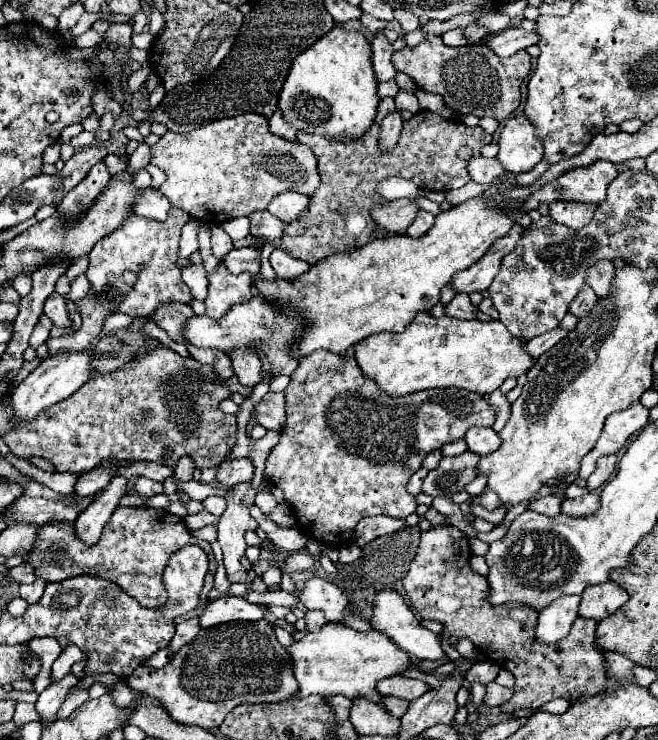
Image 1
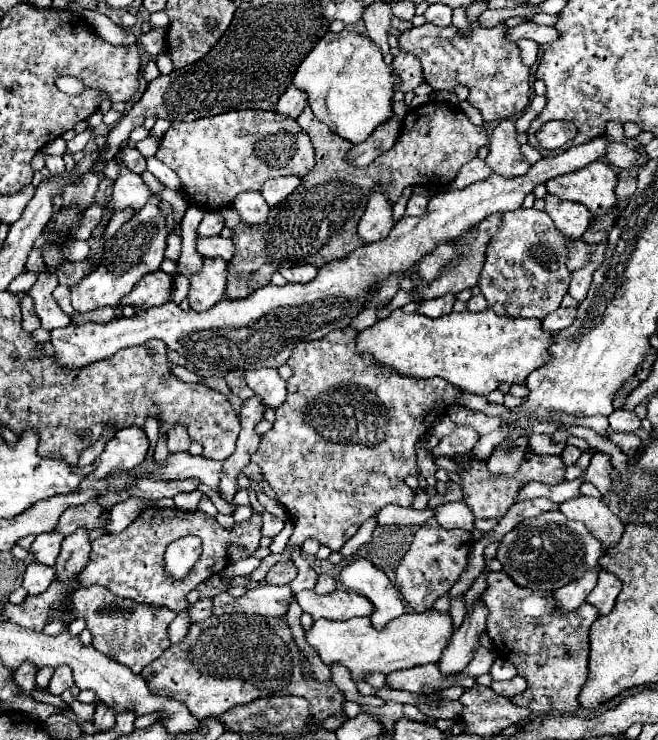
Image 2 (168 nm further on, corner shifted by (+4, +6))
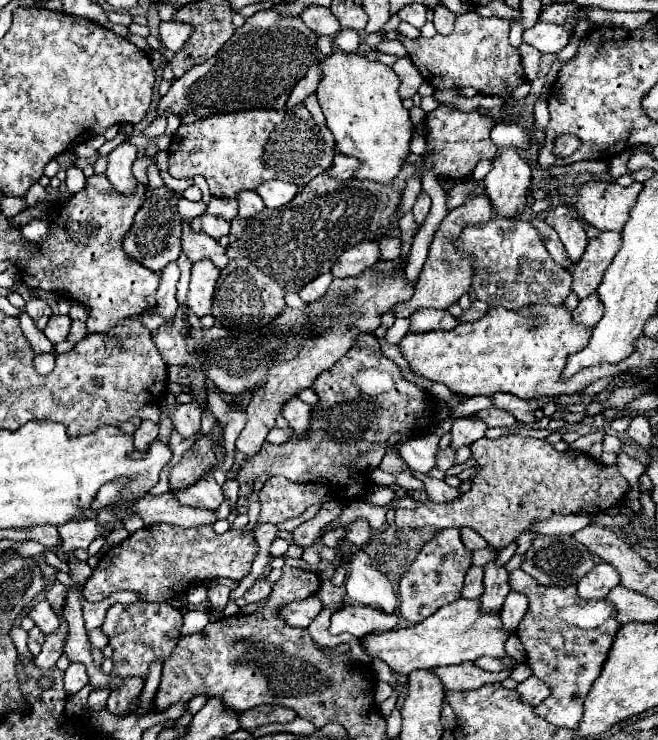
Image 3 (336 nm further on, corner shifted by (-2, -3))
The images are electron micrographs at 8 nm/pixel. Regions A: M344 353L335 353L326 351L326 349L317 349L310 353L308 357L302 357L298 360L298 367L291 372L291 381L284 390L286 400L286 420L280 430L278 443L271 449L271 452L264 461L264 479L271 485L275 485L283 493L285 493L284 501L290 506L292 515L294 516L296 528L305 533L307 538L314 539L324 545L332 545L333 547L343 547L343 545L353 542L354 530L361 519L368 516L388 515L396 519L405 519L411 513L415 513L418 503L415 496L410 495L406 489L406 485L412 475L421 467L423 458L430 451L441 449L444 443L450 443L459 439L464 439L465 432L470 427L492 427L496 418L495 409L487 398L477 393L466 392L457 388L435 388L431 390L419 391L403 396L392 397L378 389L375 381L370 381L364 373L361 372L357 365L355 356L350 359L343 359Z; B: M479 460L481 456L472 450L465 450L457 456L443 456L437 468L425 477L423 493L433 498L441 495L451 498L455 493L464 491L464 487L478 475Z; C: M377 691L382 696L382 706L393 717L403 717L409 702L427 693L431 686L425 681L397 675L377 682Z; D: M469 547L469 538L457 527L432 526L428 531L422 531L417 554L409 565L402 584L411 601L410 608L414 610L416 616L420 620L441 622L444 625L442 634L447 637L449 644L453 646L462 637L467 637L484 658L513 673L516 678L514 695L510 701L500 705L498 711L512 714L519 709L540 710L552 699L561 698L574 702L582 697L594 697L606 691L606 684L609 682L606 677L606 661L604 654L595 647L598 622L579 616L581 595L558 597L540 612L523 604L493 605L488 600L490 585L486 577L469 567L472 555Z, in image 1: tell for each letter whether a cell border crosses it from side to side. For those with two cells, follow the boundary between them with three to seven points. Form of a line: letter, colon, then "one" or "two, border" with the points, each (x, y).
A: one
B: one
C: two, border (382, 696), (397, 696), (408, 702)
D: two, border (539, 612), (535, 636), (543, 643), (554, 643), (564, 637), (572, 623), (579, 616)

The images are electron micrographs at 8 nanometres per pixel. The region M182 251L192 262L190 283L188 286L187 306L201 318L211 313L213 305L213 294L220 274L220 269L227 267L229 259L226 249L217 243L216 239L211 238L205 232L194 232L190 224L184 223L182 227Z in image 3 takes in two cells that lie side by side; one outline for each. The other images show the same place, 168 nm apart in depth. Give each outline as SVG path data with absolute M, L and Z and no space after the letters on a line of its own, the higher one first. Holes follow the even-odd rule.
M184 223L182 227L182 251L192 263L198 260L208 259L217 268L227 267L229 259L226 249L217 243L216 239L211 238L205 232L194 232L190 224Z
M203 259L192 263L188 286L187 306L201 318L211 313L213 294L220 268L211 260Z

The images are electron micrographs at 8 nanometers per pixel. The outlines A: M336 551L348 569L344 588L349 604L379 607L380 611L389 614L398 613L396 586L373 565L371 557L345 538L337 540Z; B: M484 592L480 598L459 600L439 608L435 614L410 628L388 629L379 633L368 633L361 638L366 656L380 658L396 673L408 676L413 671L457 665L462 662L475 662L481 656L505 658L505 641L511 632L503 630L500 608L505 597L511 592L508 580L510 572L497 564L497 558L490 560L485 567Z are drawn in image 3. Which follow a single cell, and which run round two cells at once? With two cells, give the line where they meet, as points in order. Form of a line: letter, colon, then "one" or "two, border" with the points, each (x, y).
A: one
B: two, border (479, 598), (480, 606), (484, 610), (498, 610)

